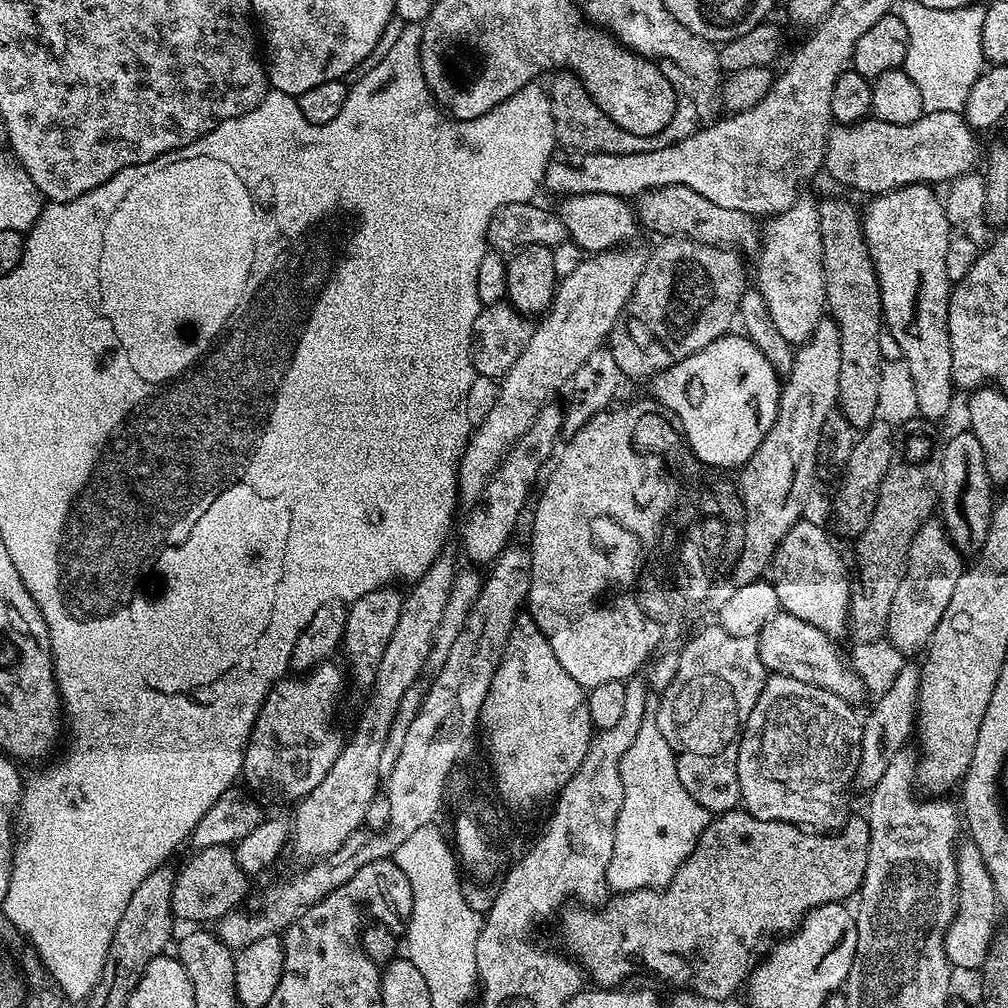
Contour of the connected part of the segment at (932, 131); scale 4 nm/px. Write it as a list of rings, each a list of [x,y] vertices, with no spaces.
[[[925,112],[909,124],[882,122],[875,118],[857,120],[855,124],[837,123],[828,133],[823,171],[829,172],[838,183],[856,192],[868,192],[869,197],[890,194],[895,188],[907,184],[943,185],[977,167],[982,156],[982,144],[980,148],[976,136],[977,133],[969,128],[963,115],[958,112]]]

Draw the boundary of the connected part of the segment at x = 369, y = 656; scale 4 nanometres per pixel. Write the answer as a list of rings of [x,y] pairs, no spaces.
[[[396,586],[375,588],[362,598],[351,601],[348,608],[348,621],[342,641],[343,663],[346,665],[347,675],[361,690],[371,688],[374,678],[378,674],[378,662],[382,662],[382,654],[386,650],[386,642],[394,635],[394,625],[398,622],[398,614],[402,614],[404,596]]]

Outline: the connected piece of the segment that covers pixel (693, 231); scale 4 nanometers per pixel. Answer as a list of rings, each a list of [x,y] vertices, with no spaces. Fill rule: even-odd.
[[[675,184],[641,192],[635,197],[634,211],[639,223],[657,232],[660,238],[696,240],[700,244],[739,250],[744,254],[755,253],[760,247],[762,228],[757,217],[742,210],[726,210],[726,206],[718,206],[718,202],[710,202],[710,198],[702,198],[702,194],[690,190],[690,186]]]

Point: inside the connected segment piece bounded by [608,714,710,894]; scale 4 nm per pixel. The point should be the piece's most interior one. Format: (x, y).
(658, 826)

